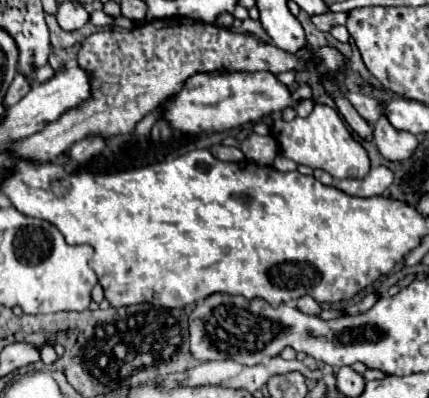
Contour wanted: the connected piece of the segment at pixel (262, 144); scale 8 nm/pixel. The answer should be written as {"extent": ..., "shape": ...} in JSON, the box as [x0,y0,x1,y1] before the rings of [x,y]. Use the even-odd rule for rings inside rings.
{"extent":[240,134,278,166],"shape":[[[248,134],[240,146],[244,156],[260,166],[272,166],[276,154],[278,154],[278,142],[272,136],[260,136],[260,134]]]}

